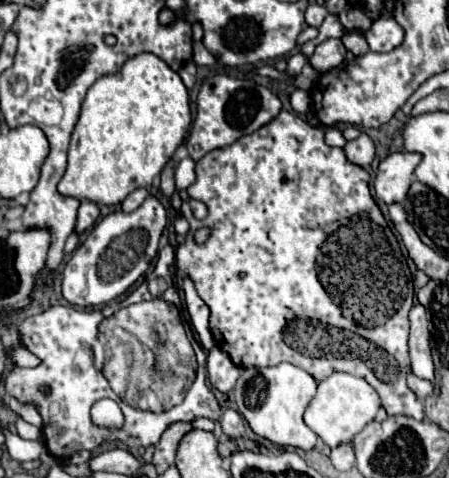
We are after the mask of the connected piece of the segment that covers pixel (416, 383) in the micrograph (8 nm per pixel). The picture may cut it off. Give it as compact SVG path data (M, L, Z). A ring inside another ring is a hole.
M409 373L409 377L407 377L407 385L409 385L409 389L411 389L421 401L423 401L427 395L433 393L433 383L427 381L427 379L421 379L421 377L413 375L413 373Z

